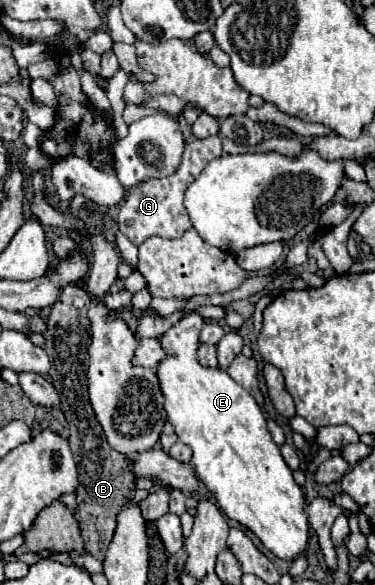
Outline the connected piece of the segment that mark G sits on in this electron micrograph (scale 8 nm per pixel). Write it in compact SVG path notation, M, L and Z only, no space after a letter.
M215 135L215 137L209 137L209 139L193 139L185 145L185 151L183 151L183 157L181 157L181 163L177 167L177 171L169 177L161 177L161 179L147 179L145 183L139 183L135 185L125 203L121 205L121 211L119 211L119 229L121 233L133 243L133 245L141 245L145 239L153 237L153 235L159 235L159 237L169 237L169 239L175 239L175 237L181 237L187 229L191 229L191 223L189 223L189 215L183 207L183 195L187 191L187 187L197 179L197 175L203 171L203 167L221 157L221 139Z

